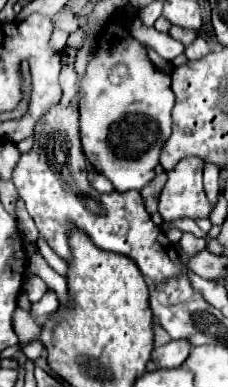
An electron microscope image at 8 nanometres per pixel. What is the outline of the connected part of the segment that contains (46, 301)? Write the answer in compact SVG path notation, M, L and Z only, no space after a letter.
M49 290L39 302L35 302L35 304L31 304L31 308L29 308L29 314L35 318L35 320L43 320L45 316L49 316L49 314L53 314L55 310L57 310L57 306L59 306L59 302L57 302L57 296L55 296L55 292L53 290Z

